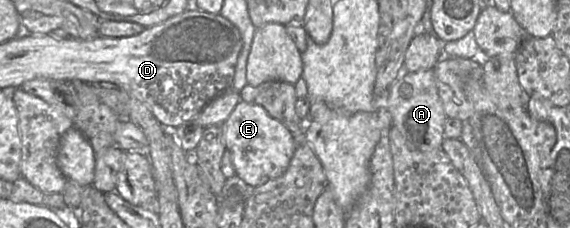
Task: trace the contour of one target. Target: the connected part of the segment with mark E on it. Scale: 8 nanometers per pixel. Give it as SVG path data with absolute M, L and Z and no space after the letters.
M240 101L236 105L224 123L224 139L227 150L232 155L236 175L253 188L262 186L268 181L282 176L291 162L296 147L296 138L283 123L271 117L261 105L244 101Z

